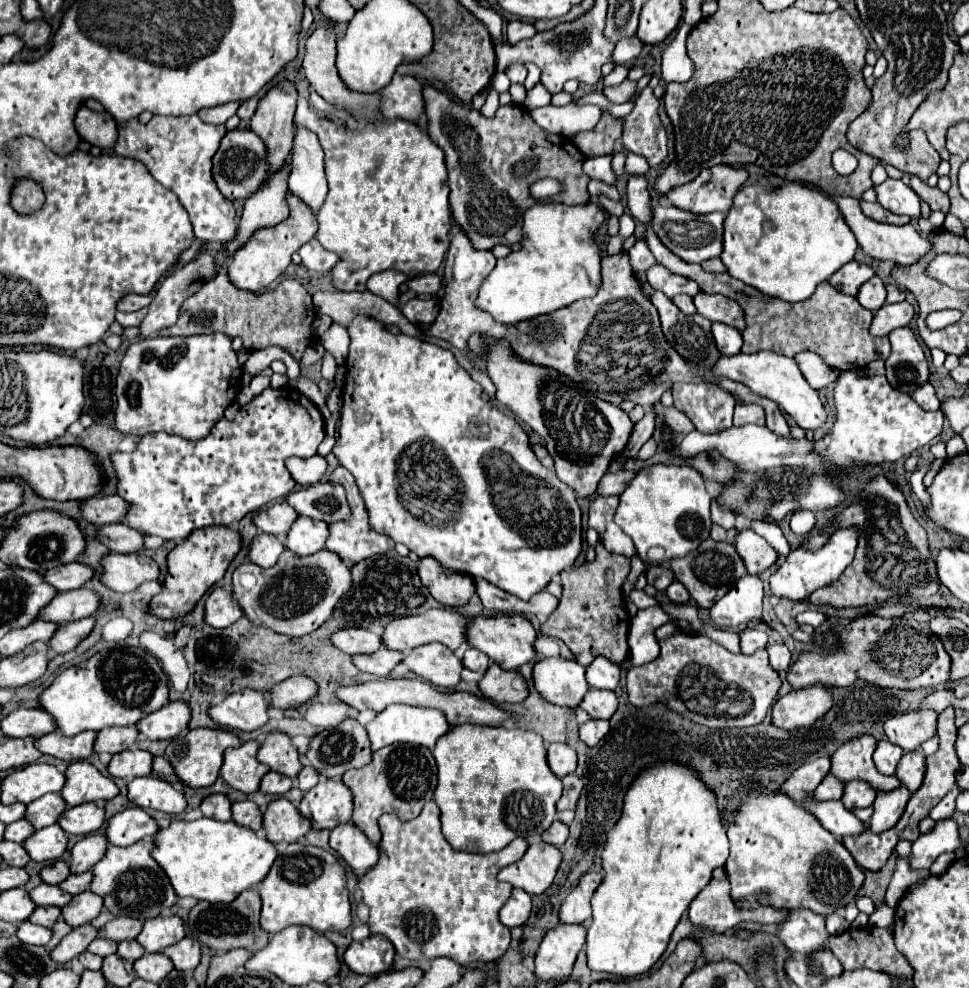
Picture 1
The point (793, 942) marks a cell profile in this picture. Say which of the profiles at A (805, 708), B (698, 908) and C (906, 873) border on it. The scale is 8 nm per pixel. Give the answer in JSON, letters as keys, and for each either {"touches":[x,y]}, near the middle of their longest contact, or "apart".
{"A":"apart","B":{"touches":[784,918]},"C":"apart"}

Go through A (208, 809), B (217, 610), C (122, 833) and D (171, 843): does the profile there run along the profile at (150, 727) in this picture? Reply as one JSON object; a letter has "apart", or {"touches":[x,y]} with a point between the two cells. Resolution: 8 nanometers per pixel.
{"A":"apart","B":"apart","C":"apart","D":"apart"}

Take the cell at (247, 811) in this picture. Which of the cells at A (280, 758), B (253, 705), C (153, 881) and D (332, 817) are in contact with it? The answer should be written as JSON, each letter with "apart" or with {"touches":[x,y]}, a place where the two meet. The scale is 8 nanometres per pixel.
{"A":"apart","B":"apart","C":"apart","D":"apart"}

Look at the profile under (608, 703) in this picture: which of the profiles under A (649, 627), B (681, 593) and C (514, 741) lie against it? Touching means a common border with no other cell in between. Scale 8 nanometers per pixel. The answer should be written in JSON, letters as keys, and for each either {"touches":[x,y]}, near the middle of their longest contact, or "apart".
{"A":"apart","B":"apart","C":"apart"}

